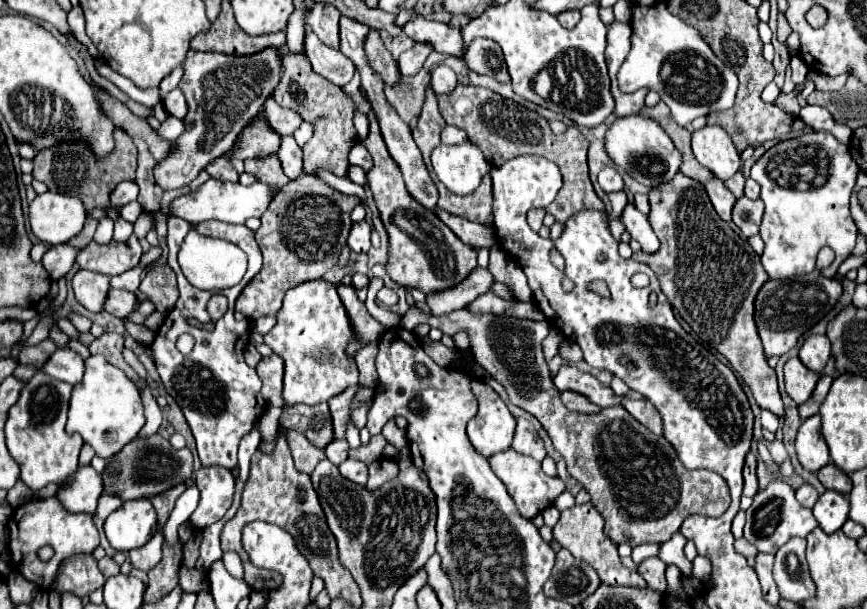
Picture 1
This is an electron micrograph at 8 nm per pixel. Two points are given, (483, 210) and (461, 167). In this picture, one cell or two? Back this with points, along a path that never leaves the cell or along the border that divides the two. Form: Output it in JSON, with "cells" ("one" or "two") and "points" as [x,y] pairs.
{"cells":"two","points":[[443,184],[456,195],[466,196],[476,191],[482,184],[483,178],[486,175],[490,175]]}

